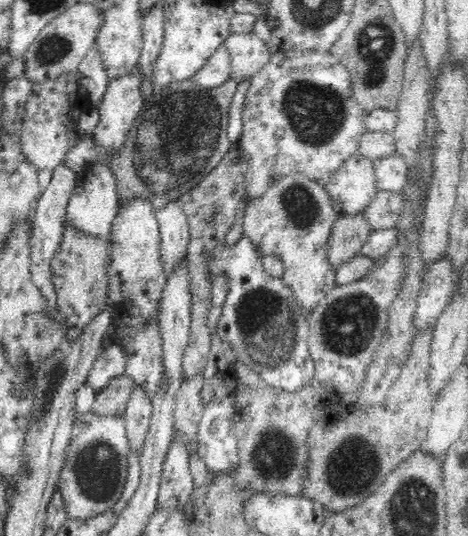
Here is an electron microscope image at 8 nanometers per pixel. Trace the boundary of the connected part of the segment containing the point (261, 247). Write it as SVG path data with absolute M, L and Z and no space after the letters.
M298 172L275 180L262 197L256 197L249 201L246 211L244 211L243 233L250 237L262 257L276 254L282 260L285 270L280 278L289 291L294 294L301 309L305 310L306 317L324 299L324 296L337 286L335 270L327 258L327 247L332 226L340 216L340 213L334 210L332 200L323 182L310 179Z

